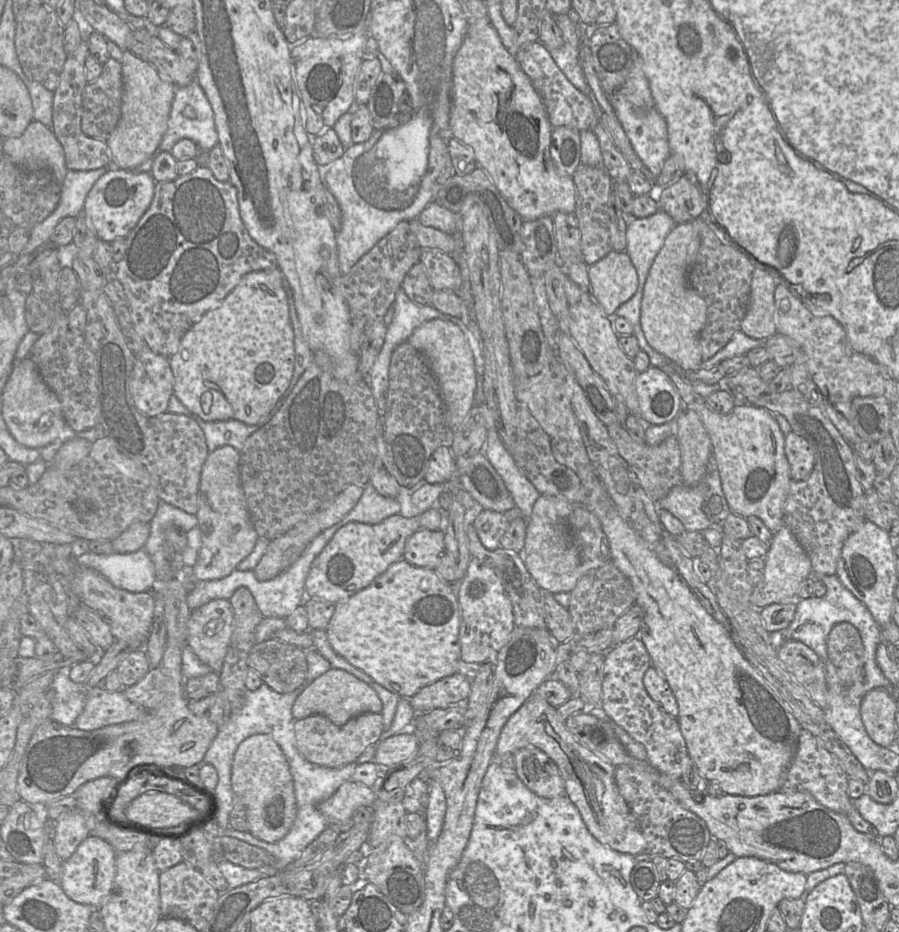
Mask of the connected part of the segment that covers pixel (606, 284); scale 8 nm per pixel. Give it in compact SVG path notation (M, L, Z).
M611 251L588 267L590 295L607 316L629 300L638 287L637 271L625 251Z

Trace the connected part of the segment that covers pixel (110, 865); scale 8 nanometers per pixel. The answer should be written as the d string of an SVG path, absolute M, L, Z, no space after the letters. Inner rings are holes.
M88 836L73 855L62 862L62 876L58 882L73 901L99 908L113 887L116 859L117 852L107 841L97 836Z

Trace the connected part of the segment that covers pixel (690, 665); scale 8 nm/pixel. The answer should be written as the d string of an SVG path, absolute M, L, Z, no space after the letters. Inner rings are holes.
M597 483L590 492L586 504L589 511L597 516L601 522L603 532L605 533L609 549L611 562L621 571L631 582L634 594L635 604L644 610L644 618L639 632L635 637L639 638L645 645L652 666L654 666L668 682L678 704L677 720L681 733L685 739L690 759L696 764L699 774L708 780L716 782L724 794L739 796L760 796L779 791L783 786L783 779L787 768L789 767L797 749L798 739L801 732L801 726L792 715L786 703L779 697L775 690L767 683L763 676L756 670L742 655L730 636L730 629L725 628L716 621L711 614L707 612L697 596L692 592L685 580L680 574L666 564L649 548L646 542L623 520L616 506L609 497L602 483Z

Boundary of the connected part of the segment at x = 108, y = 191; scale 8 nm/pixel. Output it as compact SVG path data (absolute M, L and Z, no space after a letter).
M120 169L102 175L88 193L82 212L92 224L98 239L112 243L117 238L126 238L151 205L156 183L151 173Z

